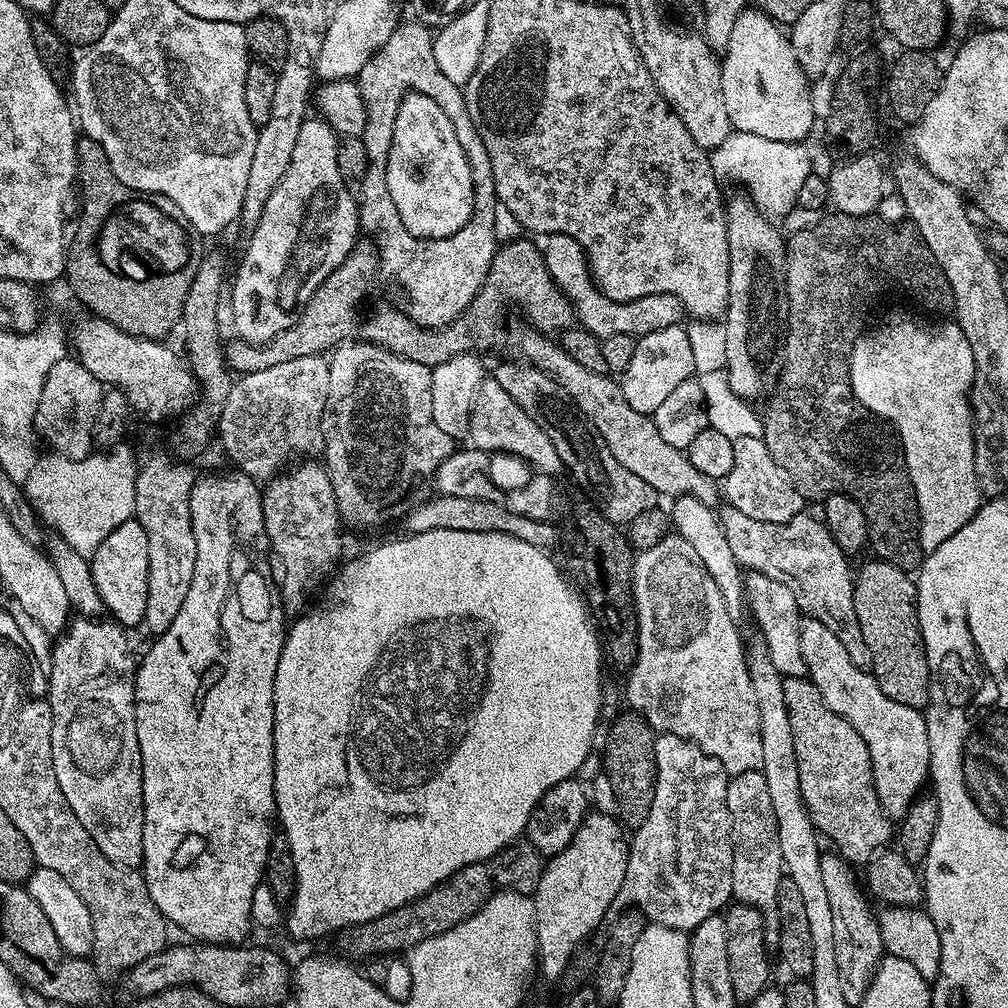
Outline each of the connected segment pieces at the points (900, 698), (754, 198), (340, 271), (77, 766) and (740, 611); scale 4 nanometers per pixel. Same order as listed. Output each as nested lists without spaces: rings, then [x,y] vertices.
[[[872,558],[869,564],[864,564],[854,576],[854,583],[852,586],[854,590],[854,614],[858,614],[858,626],[862,626],[862,638],[866,638],[866,646],[870,650],[870,662],[872,667],[870,669],[874,679],[878,682],[878,686],[882,690],[882,694],[886,694],[886,698],[890,698],[894,702],[902,702],[902,706],[910,706],[911,708],[919,708],[921,710],[927,709],[928,699],[930,698],[930,666],[928,665],[928,651],[924,645],[922,638],[922,630],[918,622],[918,610],[916,609],[916,582],[909,573],[898,570],[898,566],[890,566],[890,562],[881,560],[879,558]]]
[[[732,131],[722,142],[722,146],[711,149],[712,169],[721,181],[733,180],[736,184],[745,184],[747,195],[753,204],[769,218],[784,216],[791,208],[797,207],[798,189],[802,182],[806,182],[808,176],[813,175],[812,156],[804,149],[803,143],[774,142],[772,138],[758,138],[758,134],[746,134],[745,132]]]
[[[527,238],[510,240],[497,247],[490,270],[486,274],[486,282],[480,287],[468,309],[458,319],[442,329],[423,328],[421,324],[415,324],[409,318],[407,311],[400,309],[399,312],[396,308],[380,308],[377,312],[364,312],[360,316],[360,307],[363,306],[364,299],[368,296],[368,287],[372,284],[372,275],[375,274],[376,268],[378,272],[376,245],[371,242],[357,243],[356,247],[352,249],[352,253],[324,279],[322,286],[318,286],[318,290],[314,290],[312,297],[300,309],[300,315],[296,317],[296,321],[286,330],[282,330],[282,334],[270,338],[270,342],[265,344],[248,344],[239,338],[232,338],[229,343],[227,341],[223,347],[224,360],[228,363],[229,369],[236,374],[267,370],[270,366],[276,366],[280,362],[288,362],[294,358],[331,353],[333,349],[345,342],[377,344],[379,348],[390,350],[402,358],[410,358],[410,362],[422,362],[422,366],[433,369],[463,352],[485,354],[484,352],[490,351],[500,336],[500,323],[504,320],[504,304],[517,304],[528,315],[529,322],[536,327],[533,329],[540,334],[556,334],[567,329],[569,327],[568,319],[571,321],[574,316],[574,309],[568,303],[568,297],[554,282],[554,278],[550,278],[550,270],[546,270],[543,251],[538,244],[527,240]]]
[[[76,618],[69,623],[63,632],[59,633],[56,645],[52,648],[52,669],[46,672],[46,699],[52,707],[52,757],[54,758],[54,774],[58,778],[58,786],[62,786],[62,794],[66,794],[66,802],[70,802],[70,810],[78,814],[78,822],[86,826],[90,838],[110,858],[110,862],[121,864],[124,868],[139,869],[144,862],[144,847],[142,846],[142,830],[144,829],[144,795],[142,794],[142,754],[138,746],[136,733],[136,670],[138,667],[137,653],[132,653],[128,645],[129,633],[121,628],[111,618],[83,619]]]
[[[677,496],[671,504],[672,524],[676,527],[673,528],[675,535],[690,542],[690,546],[694,546],[694,554],[702,558],[702,566],[706,566],[710,578],[718,582],[718,590],[722,590],[722,598],[726,602],[726,610],[730,618],[734,618],[737,628],[747,629],[747,624],[750,624],[750,609],[744,591],[745,573],[734,558],[734,550],[730,550],[730,542],[726,542],[726,534],[724,527],[720,525],[719,515],[709,505],[698,502],[698,498],[693,496]]]

